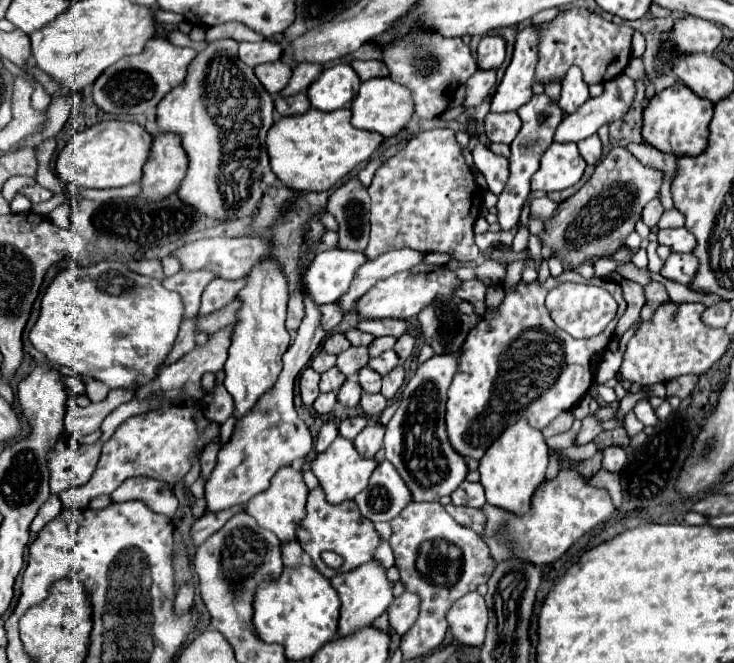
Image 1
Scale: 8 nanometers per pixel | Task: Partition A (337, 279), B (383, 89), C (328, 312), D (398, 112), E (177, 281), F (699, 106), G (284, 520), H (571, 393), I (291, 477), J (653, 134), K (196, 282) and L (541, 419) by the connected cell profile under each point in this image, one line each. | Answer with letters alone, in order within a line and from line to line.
A
B D
C
E K
F J
G I
H L

